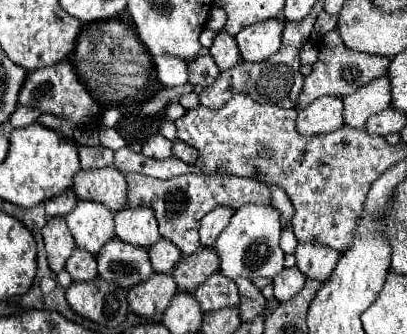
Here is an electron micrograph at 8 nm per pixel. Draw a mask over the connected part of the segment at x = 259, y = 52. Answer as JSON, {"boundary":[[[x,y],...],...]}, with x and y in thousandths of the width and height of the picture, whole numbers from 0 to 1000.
{"boundary":[[[658,54],[649,66],[629,66],[595,96],[580,102],[580,126],[590,144],[590,168],[604,186],[644,186],[668,168],[688,144],[693,120],[693,60]]]}

